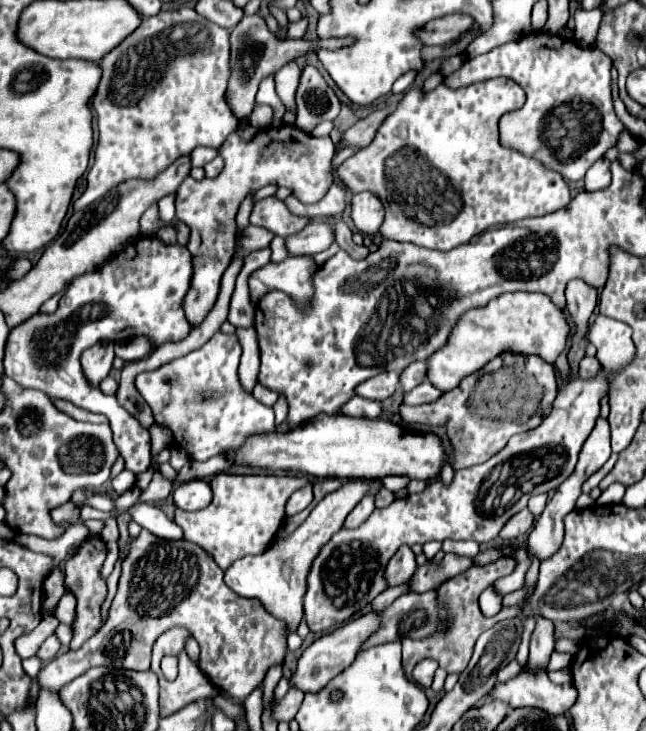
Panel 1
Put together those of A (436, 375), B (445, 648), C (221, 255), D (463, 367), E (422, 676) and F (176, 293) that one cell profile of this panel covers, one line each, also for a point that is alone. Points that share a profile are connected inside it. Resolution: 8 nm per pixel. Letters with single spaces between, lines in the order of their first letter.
A D
B
C
E
F

